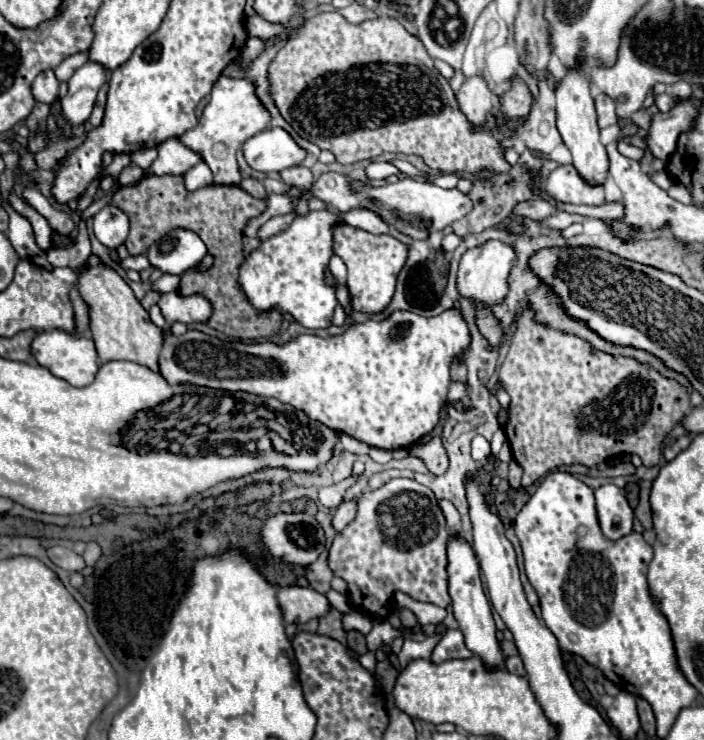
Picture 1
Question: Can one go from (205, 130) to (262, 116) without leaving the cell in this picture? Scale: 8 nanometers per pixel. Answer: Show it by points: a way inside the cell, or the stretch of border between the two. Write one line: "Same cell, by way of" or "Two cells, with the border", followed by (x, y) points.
Same cell, by way of (233, 115)

